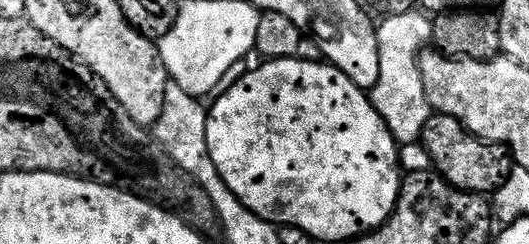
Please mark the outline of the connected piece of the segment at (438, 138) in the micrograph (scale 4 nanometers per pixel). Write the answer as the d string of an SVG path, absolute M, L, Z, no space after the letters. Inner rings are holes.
M432 112L421 144L429 155L434 172L445 178L455 189L466 193L494 195L511 174L513 160L508 148L501 144L491 144L475 137L457 119L449 115Z

